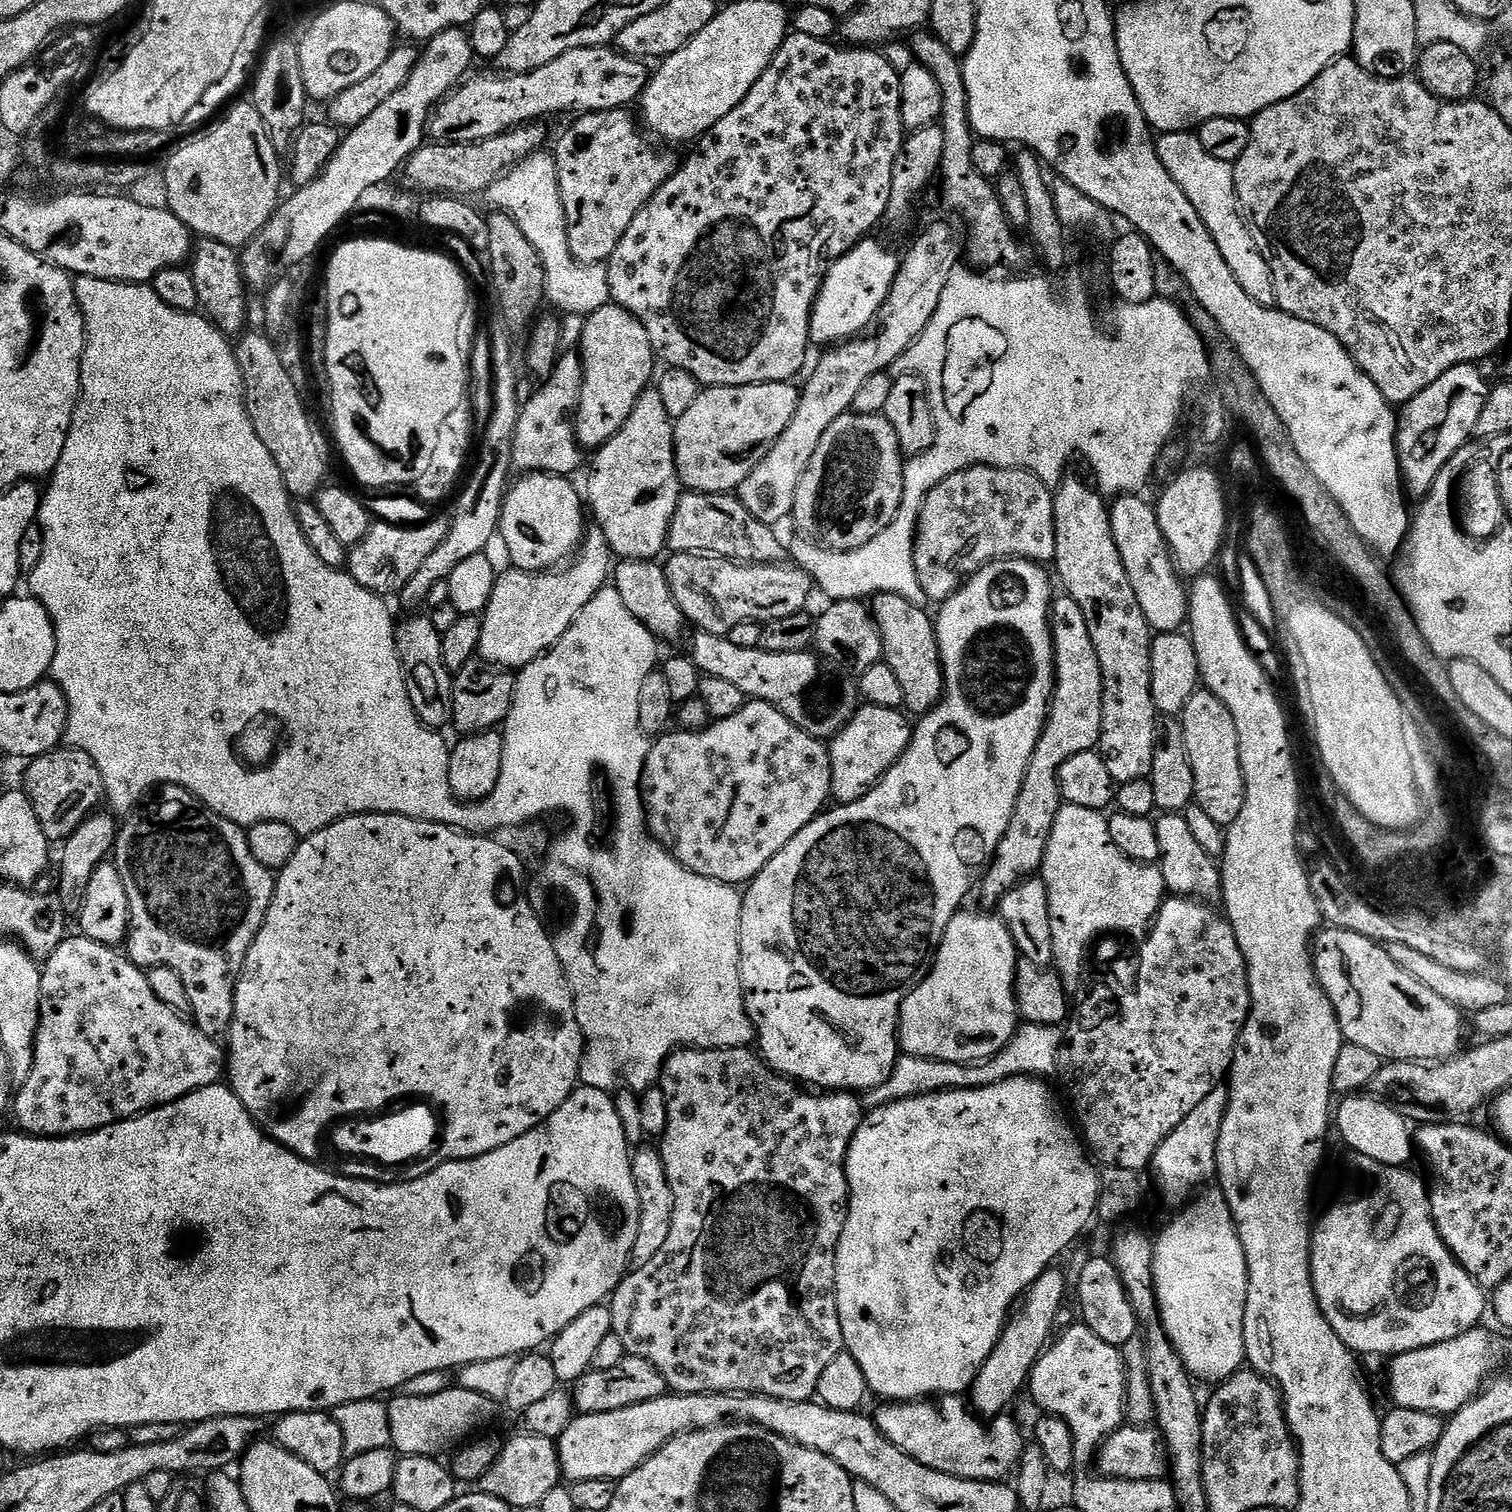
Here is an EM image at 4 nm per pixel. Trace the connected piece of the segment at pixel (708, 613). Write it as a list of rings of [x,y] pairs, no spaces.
[[[678,552],[667,557],[664,573],[670,582],[670,590],[674,590],[674,602],[682,610],[685,621],[702,632],[727,637],[734,626],[742,626],[753,622],[771,622],[801,615],[814,593],[814,581],[807,567],[795,568],[789,562],[779,564],[745,564],[735,560],[725,560],[723,556],[710,556],[695,552]]]

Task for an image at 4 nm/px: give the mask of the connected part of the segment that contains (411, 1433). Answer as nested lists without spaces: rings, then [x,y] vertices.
[[[449,1386],[441,1393],[425,1397],[396,1394],[387,1401],[387,1406],[391,1447],[401,1457],[431,1456],[433,1458],[443,1457],[443,1452],[451,1453],[457,1446],[475,1437],[479,1433],[476,1432],[479,1428],[486,1427],[495,1418],[498,1408],[497,1401],[459,1386]]]

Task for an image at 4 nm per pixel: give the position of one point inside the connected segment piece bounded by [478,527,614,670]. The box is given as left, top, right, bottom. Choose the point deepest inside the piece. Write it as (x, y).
(529, 611)

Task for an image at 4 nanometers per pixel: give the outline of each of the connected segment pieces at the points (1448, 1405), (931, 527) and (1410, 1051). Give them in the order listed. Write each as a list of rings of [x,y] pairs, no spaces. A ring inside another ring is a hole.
[[[1477,1326],[1458,1338],[1391,1357],[1389,1364],[1392,1365],[1388,1368],[1391,1403],[1397,1408],[1429,1412],[1441,1418],[1451,1417],[1480,1395],[1489,1379],[1487,1376],[1499,1366],[1503,1356],[1503,1342],[1491,1336],[1484,1326]]]
[[[979,464],[966,470],[958,470],[958,474],[950,474],[950,478],[942,478],[930,494],[926,494],[926,502],[920,511],[920,520],[916,524],[916,553],[914,554],[914,564],[918,570],[918,582],[926,594],[926,598],[936,606],[950,599],[954,593],[959,592],[967,584],[968,579],[974,573],[983,568],[986,564],[991,564],[994,560],[1034,560],[1037,562],[1052,562],[1056,559],[1056,514],[1054,506],[1056,498],[1053,489],[1046,487],[1040,479],[1026,468],[995,468],[989,464]]]
[[[1328,926],[1317,931],[1311,949],[1316,980],[1334,1006],[1347,1043],[1378,1054],[1384,1062],[1409,1058],[1439,1062],[1461,1051],[1464,1024],[1466,1028],[1461,1009],[1438,998],[1419,975],[1411,976],[1385,945],[1350,929]]]

